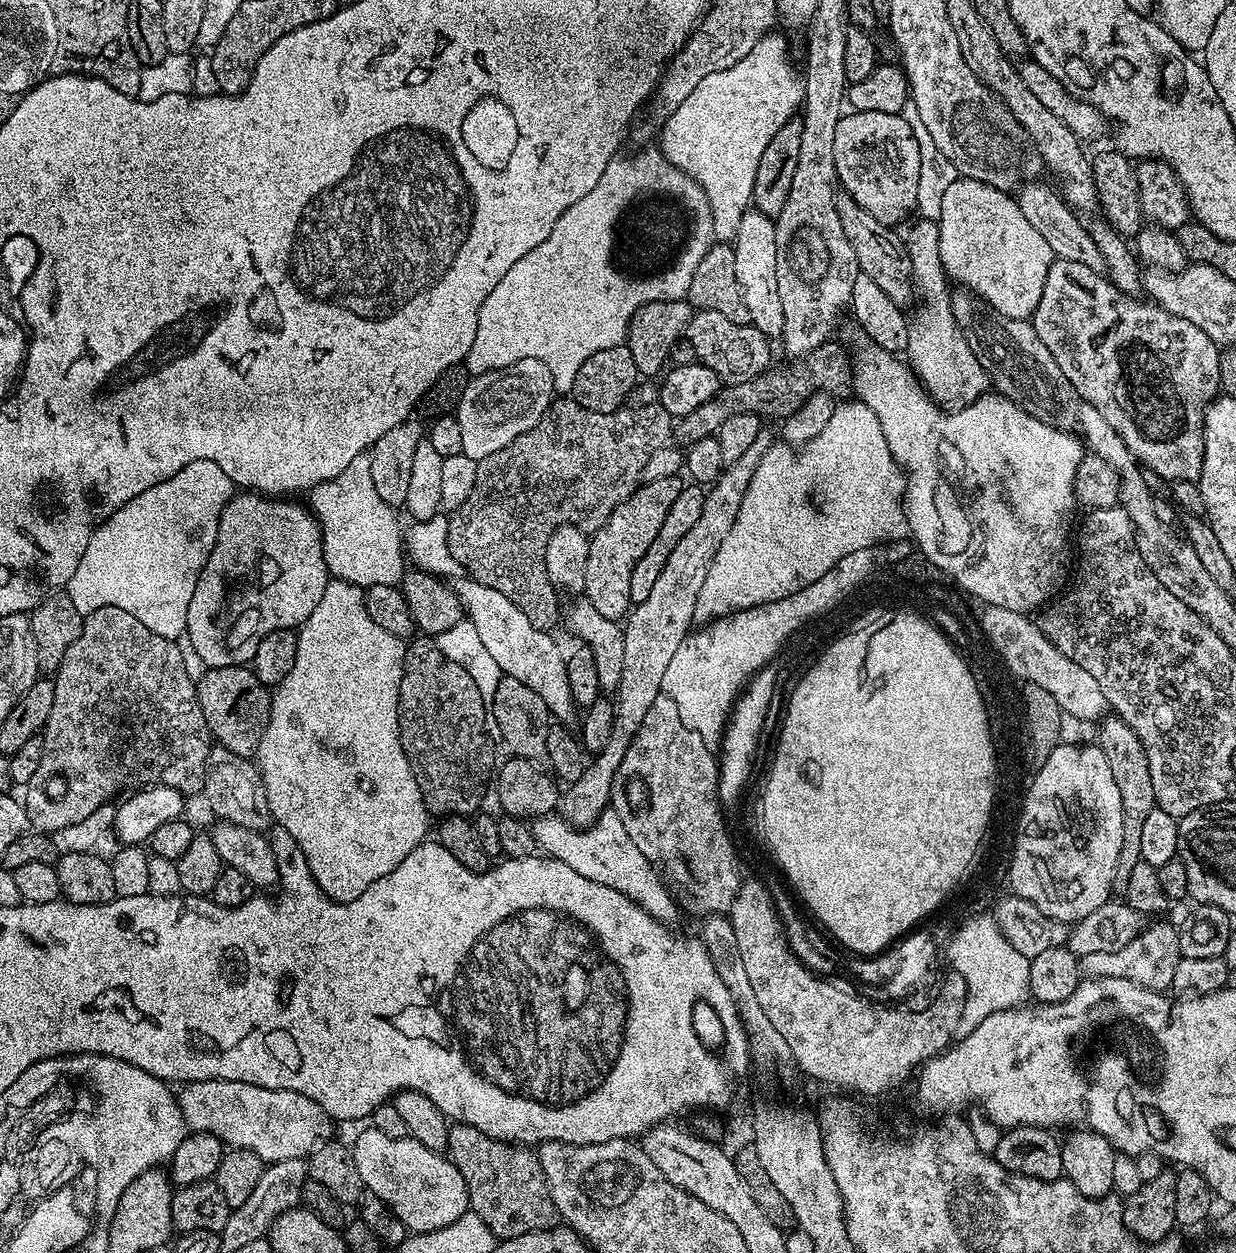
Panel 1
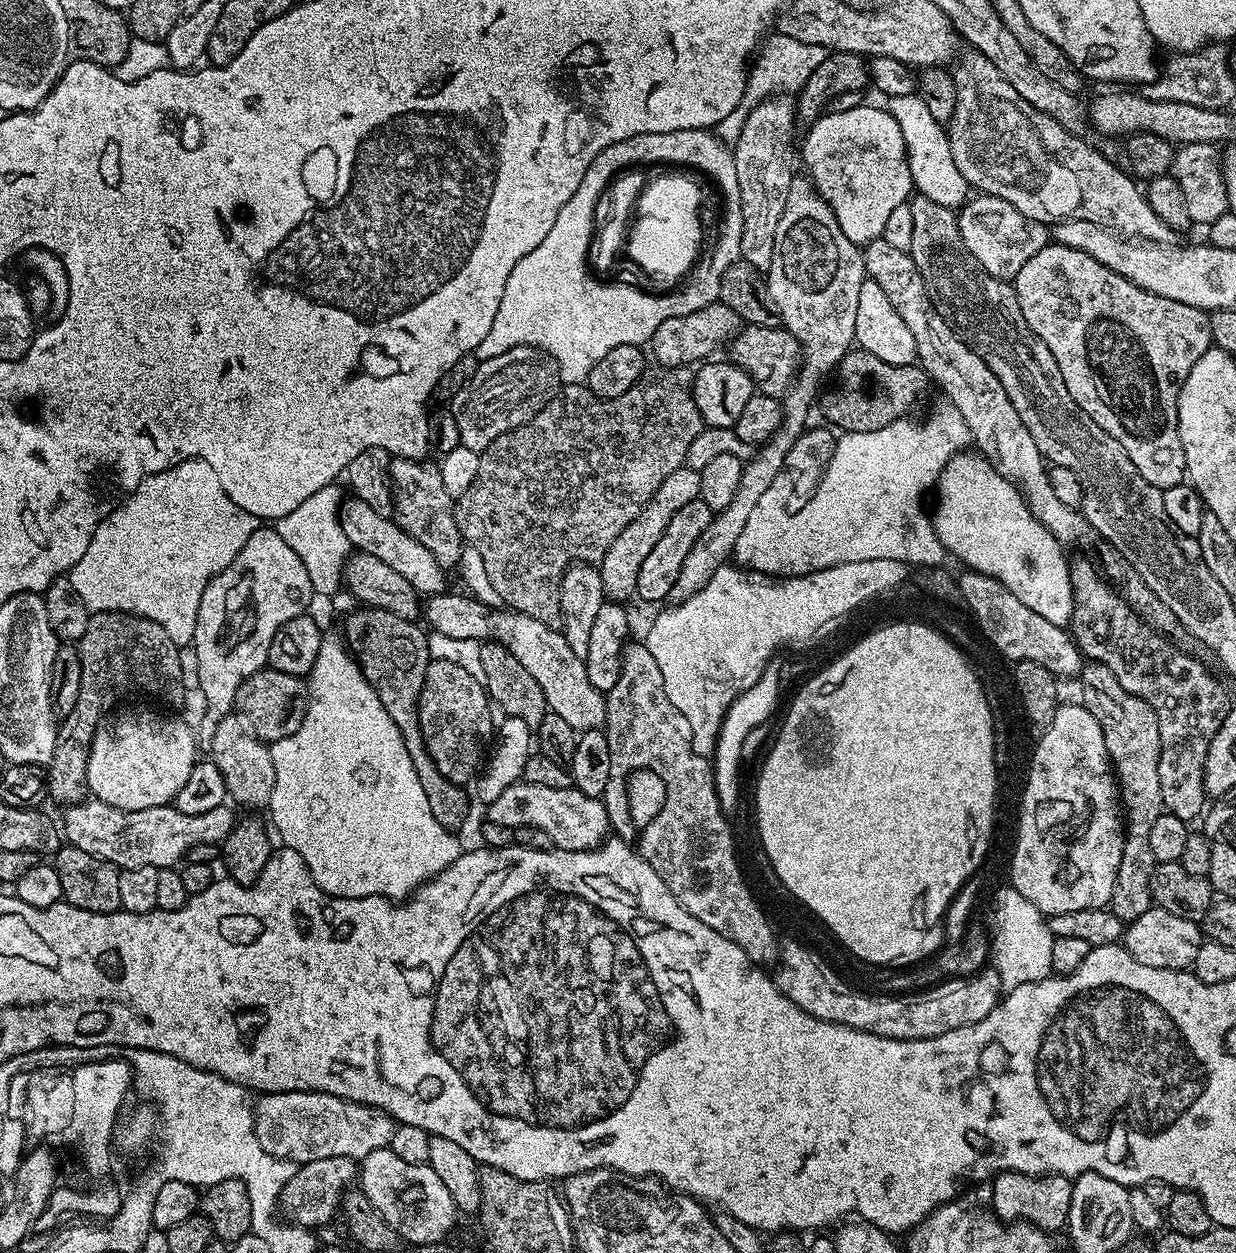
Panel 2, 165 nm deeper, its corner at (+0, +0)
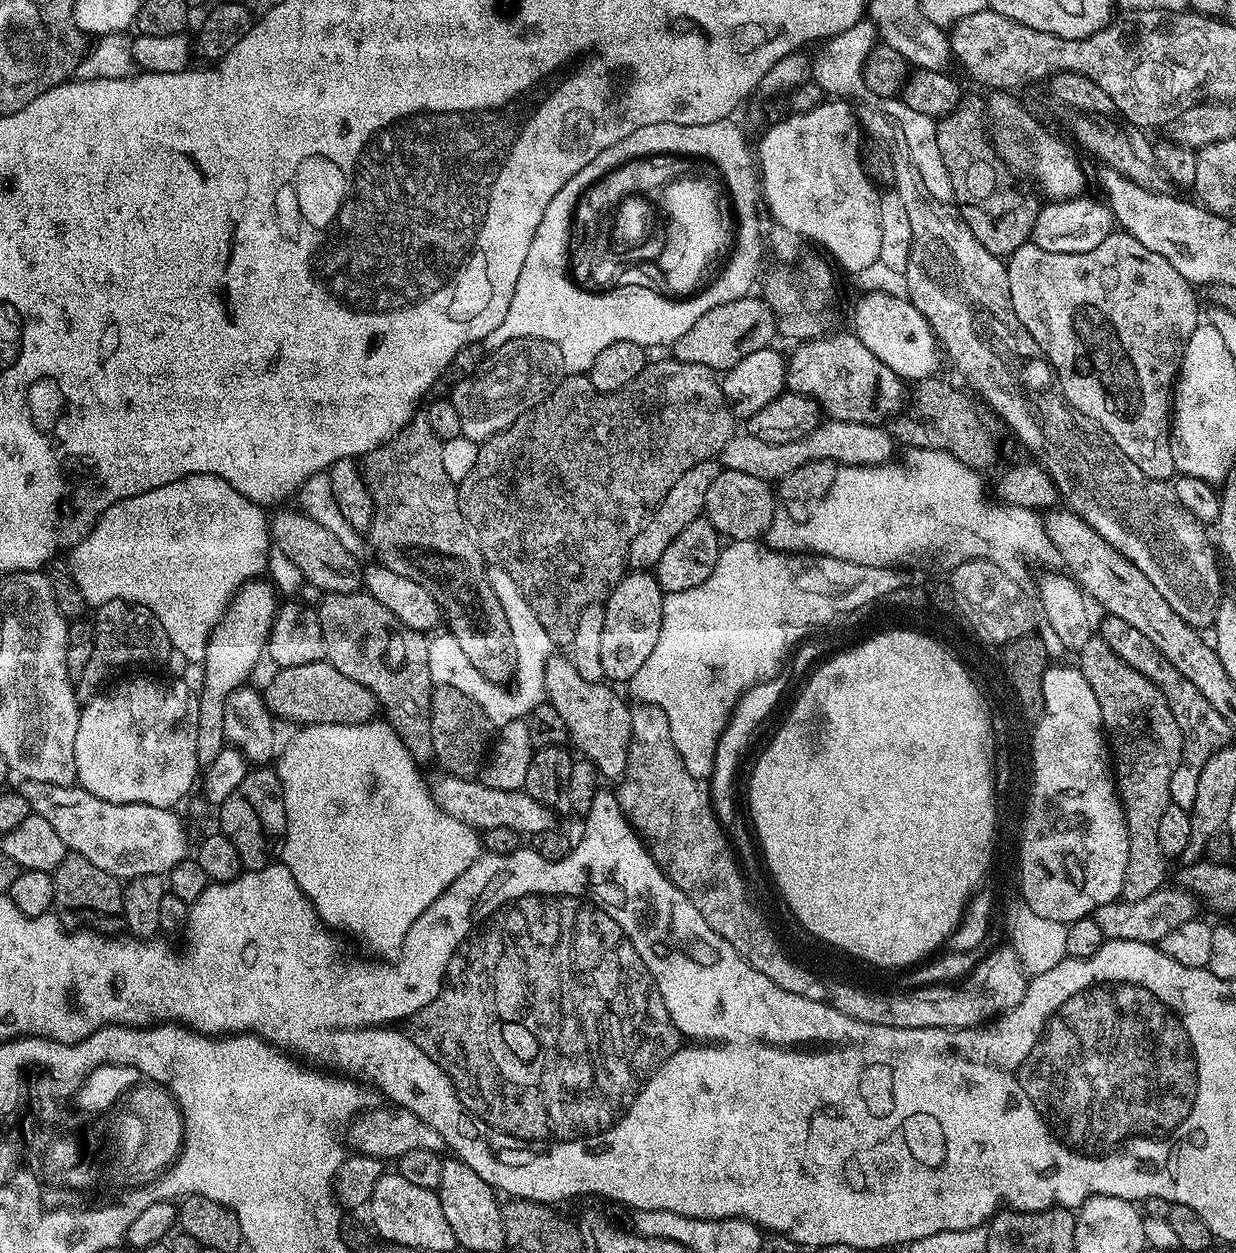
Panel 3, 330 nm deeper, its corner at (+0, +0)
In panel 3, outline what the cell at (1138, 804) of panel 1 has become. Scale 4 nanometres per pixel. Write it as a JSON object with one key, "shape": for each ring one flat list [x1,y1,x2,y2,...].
{"shape":[[1094,634,1086,642,1086,646,1082,646,1078,653,1078,667,1080,673,1086,678,1086,682,1090,682,1090,690,1094,690,1094,698,1098,698,1098,710,1102,710,1102,722,1104,723,1104,732,1106,739,1110,745,1110,756,1114,761,1114,775,1116,778,1116,793,1120,795,1120,804,1124,807,1124,817,1126,818,1126,830,1128,831,1128,857,1126,858,1126,878,1122,882,1121,897,1130,902,1139,902,1141,898,1147,898,1149,894,1154,894,1159,888,1165,887,1168,876,1169,861,1162,854,1162,849,1158,846,1158,825,1162,823,1162,813,1166,810,1166,806,1172,803,1170,798,1170,778,1174,778,1174,770,1180,764,1180,750,1182,747,1182,737,1179,733,1180,727,1178,722,1174,722,1174,714,1170,710,1170,706,1166,702,1166,698,1162,694,1162,690,1150,678,1143,676,1138,670,1134,670,1134,666,1130,666,1125,660,1117,654,1105,641,1104,637]]}

